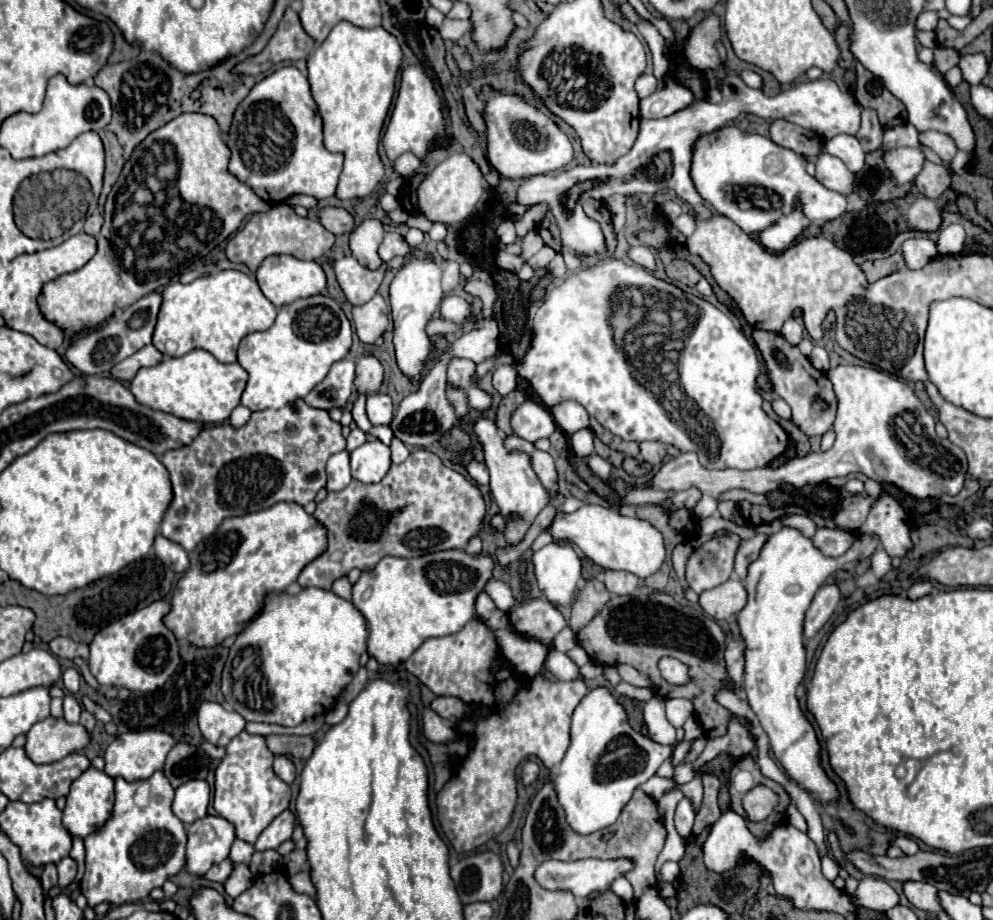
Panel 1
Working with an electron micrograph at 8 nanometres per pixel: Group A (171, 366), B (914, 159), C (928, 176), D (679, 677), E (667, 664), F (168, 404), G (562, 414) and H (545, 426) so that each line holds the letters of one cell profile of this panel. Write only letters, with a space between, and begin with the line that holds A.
A F
B
C
D E
G
H

